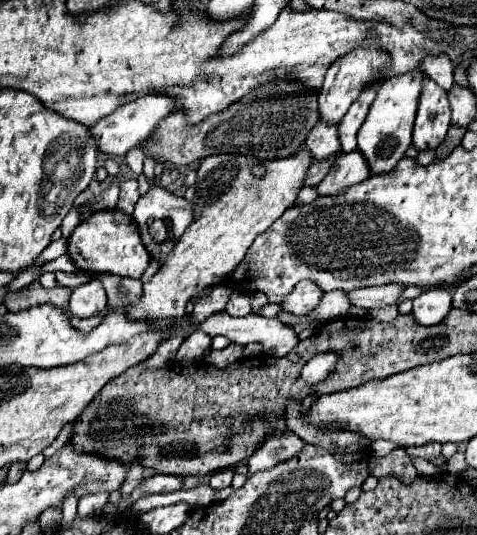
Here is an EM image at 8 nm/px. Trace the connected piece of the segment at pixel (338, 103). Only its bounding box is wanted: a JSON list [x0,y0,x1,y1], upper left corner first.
[319,37,389,125]

